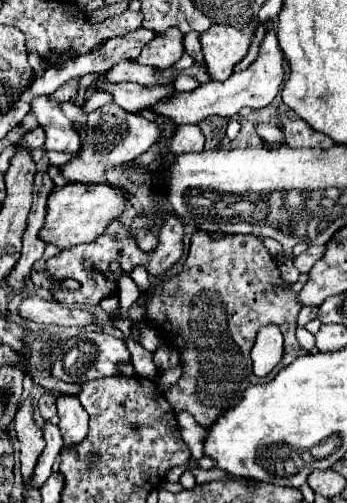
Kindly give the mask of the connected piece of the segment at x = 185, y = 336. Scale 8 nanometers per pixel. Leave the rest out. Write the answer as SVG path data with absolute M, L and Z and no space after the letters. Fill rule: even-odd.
M198 230L192 236L190 254L184 262L182 272L160 284L150 294L144 308L148 318L152 318L158 326L160 334L174 334L172 344L180 350L180 360L184 362L182 378L166 394L168 404L176 412L190 412L202 428L208 428L218 418L218 414L238 404L248 386L272 380L280 368L286 368L298 356L308 354L308 350L304 350L296 340L296 316L300 308L302 306L296 300L296 292L292 292L288 284L280 278L276 260L270 256L270 252L256 236L226 236L220 240L210 240L206 232ZM266 324L278 324L282 328L282 334L286 338L286 356L270 376L258 378L252 374L250 350L254 346L256 332Z

